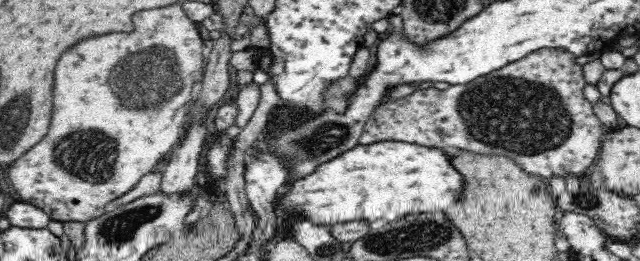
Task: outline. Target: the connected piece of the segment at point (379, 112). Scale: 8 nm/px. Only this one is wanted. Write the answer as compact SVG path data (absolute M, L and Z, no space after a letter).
M542 48L465 85L450 86L444 91L415 90L404 99L377 106L366 121L359 144L401 140L438 149L470 149L474 153L484 155L506 155L514 159L526 173L538 175L546 180L554 175L564 177L568 173L578 176L596 161L607 129L594 114L592 103L584 97L586 81L583 77L583 67L576 65L574 61L574 54L570 52L564 52L560 48Z

